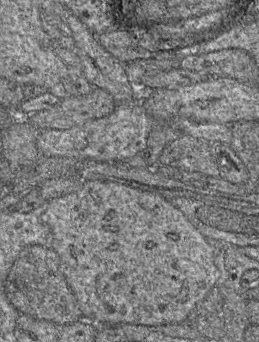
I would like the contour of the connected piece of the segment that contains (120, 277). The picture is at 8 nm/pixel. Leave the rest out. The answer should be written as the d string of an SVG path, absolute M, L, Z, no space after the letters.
M86 180L77 191L48 201L41 221L51 229L50 246L60 257L60 269L77 300L82 320L96 325L184 323L221 275L214 262L216 242L204 237L182 211L157 193L112 181Z

